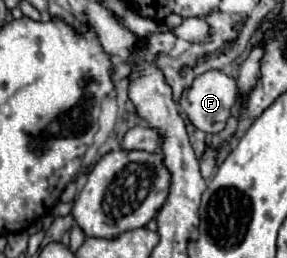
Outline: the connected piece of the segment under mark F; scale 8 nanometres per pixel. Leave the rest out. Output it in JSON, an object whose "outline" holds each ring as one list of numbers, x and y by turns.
{"outline":[[223,72,201,74,181,96,181,108,197,130,217,134,225,128,227,118,237,102,237,84]]}

